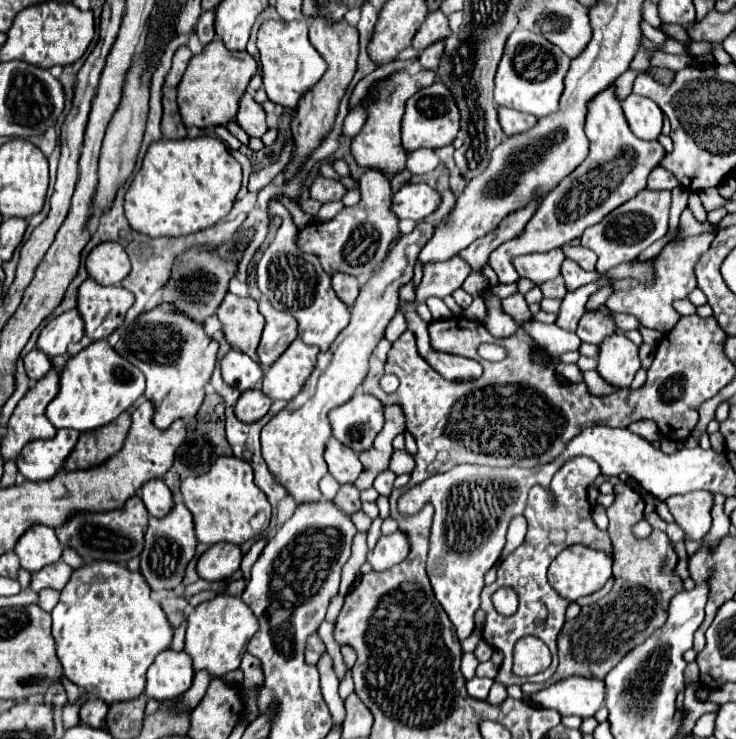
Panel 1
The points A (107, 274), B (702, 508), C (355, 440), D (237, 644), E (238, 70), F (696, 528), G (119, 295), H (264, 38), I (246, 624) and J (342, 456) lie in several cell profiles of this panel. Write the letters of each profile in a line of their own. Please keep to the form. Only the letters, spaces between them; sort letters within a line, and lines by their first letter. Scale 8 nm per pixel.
A
B F
C
D I
E
G
H
J

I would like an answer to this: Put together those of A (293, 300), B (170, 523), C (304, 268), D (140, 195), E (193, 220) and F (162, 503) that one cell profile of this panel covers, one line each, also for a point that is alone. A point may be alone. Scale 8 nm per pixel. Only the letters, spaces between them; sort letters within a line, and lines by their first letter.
A C
B
D E
F

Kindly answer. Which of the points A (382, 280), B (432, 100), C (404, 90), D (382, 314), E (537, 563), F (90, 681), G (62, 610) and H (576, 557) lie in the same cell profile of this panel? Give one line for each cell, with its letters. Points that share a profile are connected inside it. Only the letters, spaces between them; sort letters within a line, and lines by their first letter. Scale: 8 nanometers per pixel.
A D
B
C
E
F G
H

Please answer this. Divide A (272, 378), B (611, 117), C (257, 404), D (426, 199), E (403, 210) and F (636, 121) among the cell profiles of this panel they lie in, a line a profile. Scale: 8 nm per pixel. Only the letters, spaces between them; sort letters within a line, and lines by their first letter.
A
B
C
D E
F

